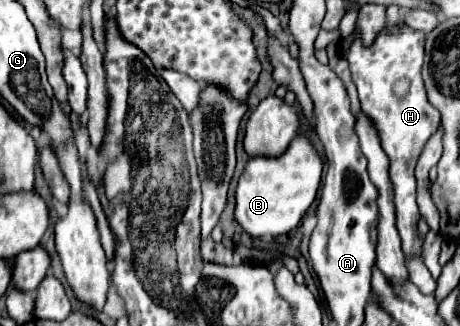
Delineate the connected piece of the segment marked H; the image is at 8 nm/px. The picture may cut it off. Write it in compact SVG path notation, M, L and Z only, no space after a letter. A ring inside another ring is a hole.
M400 26L400 30L396 32L388 32L384 28L374 40L374 44L364 46L360 40L354 40L346 52L346 60L350 62L350 70L352 70L352 80L358 88L360 106L376 122L382 148L390 158L390 182L394 188L396 224L406 258L416 258L416 256L422 258L424 236L420 236L418 232L420 212L416 204L414 168L424 144L440 124L440 112L428 102L428 94L422 80L424 42L426 42L426 34L410 26ZM400 78L406 78L410 84L404 96L398 96L394 92L394 84L398 84Z

